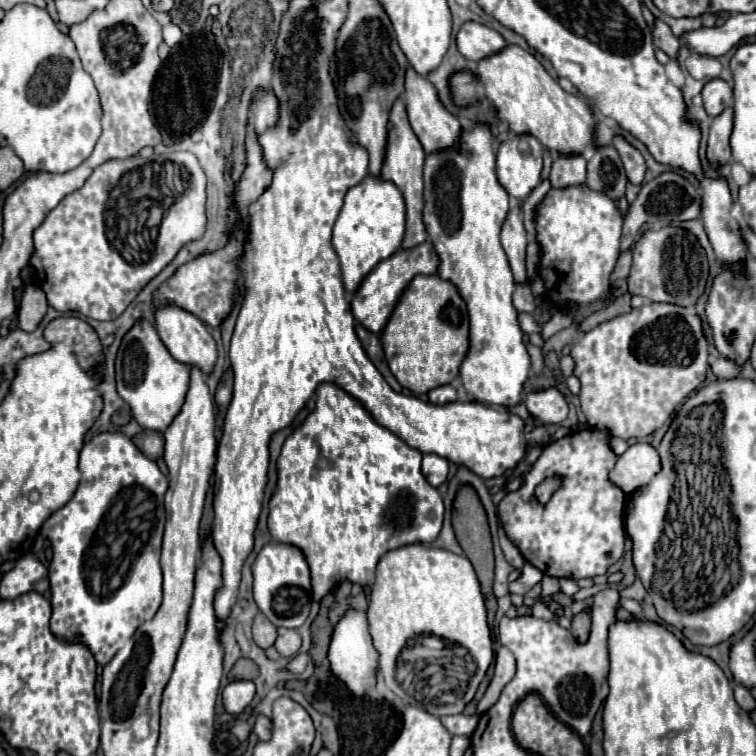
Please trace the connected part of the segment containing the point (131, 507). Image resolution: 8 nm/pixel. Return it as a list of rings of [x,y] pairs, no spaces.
[[[99,432],[81,450],[81,482],[75,496],[43,524],[43,538],[49,538],[53,560],[49,564],[51,582],[51,632],[65,642],[87,646],[105,666],[115,652],[129,642],[139,624],[151,620],[161,606],[161,538],[165,526],[163,496],[169,488],[167,476],[149,460],[123,432]]]

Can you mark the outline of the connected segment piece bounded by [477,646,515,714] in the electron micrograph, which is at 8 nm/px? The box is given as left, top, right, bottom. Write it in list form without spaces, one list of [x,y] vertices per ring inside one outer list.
[[[499,646],[497,654],[495,654],[495,674],[493,680],[485,692],[485,696],[481,698],[479,706],[477,706],[477,714],[487,712],[499,698],[501,690],[505,688],[505,684],[509,684],[509,680],[515,676],[515,656],[509,652],[509,648]]]

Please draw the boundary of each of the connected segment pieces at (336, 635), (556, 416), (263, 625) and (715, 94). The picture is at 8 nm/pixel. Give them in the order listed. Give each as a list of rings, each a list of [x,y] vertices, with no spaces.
[[[349,608],[339,622],[333,626],[331,642],[329,642],[329,664],[331,672],[359,698],[371,694],[377,684],[377,668],[379,668],[379,652],[373,646],[373,638],[369,634],[367,614],[363,610]]]
[[[557,388],[527,394],[525,406],[529,414],[543,424],[559,424],[567,418],[567,402]]]
[[[257,614],[253,620],[253,640],[259,648],[269,648],[273,646],[277,638],[277,628],[273,624],[269,624],[269,620],[265,618],[265,614]]]
[[[715,78],[715,80],[707,82],[701,94],[703,94],[705,112],[711,118],[719,116],[725,108],[731,108],[733,106],[733,90],[731,90],[731,86],[725,80]]]

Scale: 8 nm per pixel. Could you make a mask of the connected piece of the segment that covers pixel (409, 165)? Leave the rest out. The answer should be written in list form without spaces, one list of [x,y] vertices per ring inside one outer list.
[[[395,100],[391,114],[389,114],[389,124],[387,124],[387,144],[385,144],[385,160],[383,160],[383,168],[381,168],[381,178],[393,182],[405,198],[407,230],[405,230],[405,238],[403,238],[403,248],[415,248],[427,240],[427,232],[425,232],[425,226],[421,220],[423,160],[425,160],[425,150],[423,150],[419,138],[415,136],[415,132],[411,130],[411,124],[407,120],[407,112],[405,112],[405,104],[403,104],[403,100]]]

